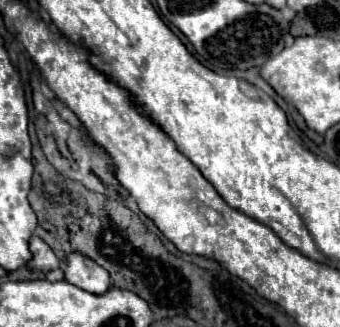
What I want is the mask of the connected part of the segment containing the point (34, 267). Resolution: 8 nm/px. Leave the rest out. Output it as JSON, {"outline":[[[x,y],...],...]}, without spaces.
{"outline":[[[32,237],[30,239],[30,251],[32,251],[32,259],[26,263],[30,271],[36,271],[36,273],[48,273],[48,271],[54,271],[60,267],[60,261],[58,257],[52,253],[52,249],[40,239],[40,237]]]}

